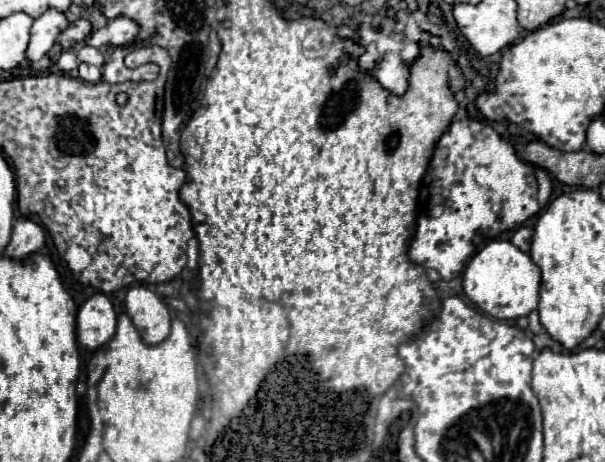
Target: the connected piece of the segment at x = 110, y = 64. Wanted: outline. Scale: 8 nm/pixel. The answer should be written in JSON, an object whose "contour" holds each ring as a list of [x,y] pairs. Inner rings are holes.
{"contour":[[[116,50],[112,52],[110,58],[106,58],[102,80],[104,80],[106,84],[120,84],[120,82],[130,80],[130,70],[124,66],[122,58],[116,56]]]}

